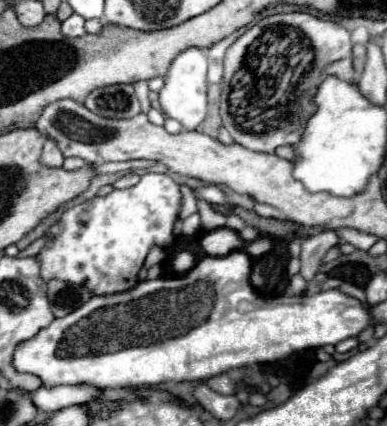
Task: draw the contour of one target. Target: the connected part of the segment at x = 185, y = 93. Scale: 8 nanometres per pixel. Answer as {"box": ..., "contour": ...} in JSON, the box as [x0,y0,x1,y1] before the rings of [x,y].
{"box":[158,48,208,130],"contour":[[[188,48],[184,52],[180,52],[172,60],[170,70],[164,76],[164,86],[158,92],[160,106],[162,106],[164,114],[174,118],[174,120],[178,120],[178,122],[182,122],[182,126],[186,130],[196,130],[196,126],[206,116],[206,90],[208,90],[206,72],[208,72],[206,50],[202,50],[202,48]]]}

